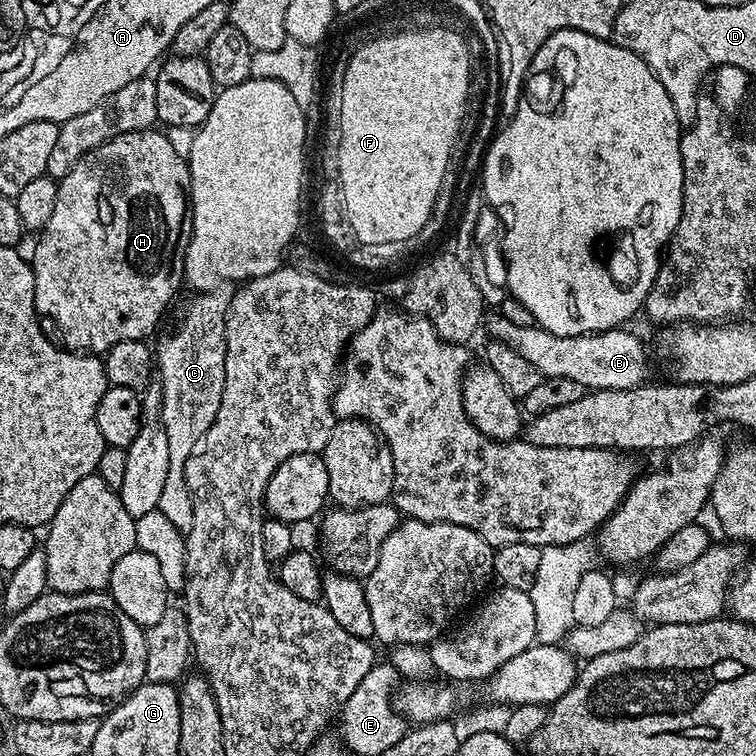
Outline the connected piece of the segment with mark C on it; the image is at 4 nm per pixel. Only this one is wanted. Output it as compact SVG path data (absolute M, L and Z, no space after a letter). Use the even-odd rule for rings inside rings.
M217 286L201 291L188 304L180 325L173 336L168 336L158 348L158 380L164 385L160 421L170 442L170 474L162 490L159 510L170 518L174 526L187 534L194 526L192 495L186 486L186 458L210 430L222 402L222 386L226 374L226 318L232 292Z

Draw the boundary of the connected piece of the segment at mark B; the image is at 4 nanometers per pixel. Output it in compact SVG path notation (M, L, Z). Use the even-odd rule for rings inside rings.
M499 314L489 315L486 320L486 332L492 335L493 341L510 346L526 358L534 370L538 370L541 377L570 378L578 382L586 390L626 390L636 388L639 384L645 383L648 372L648 356L644 353L644 344L632 332L624 332L623 327L611 328L605 332L598 332L590 336L559 336L548 332L539 326L514 326L514 322L508 321L505 316Z

